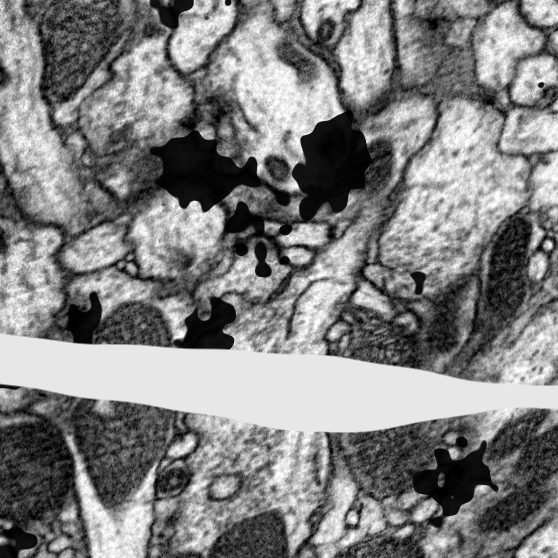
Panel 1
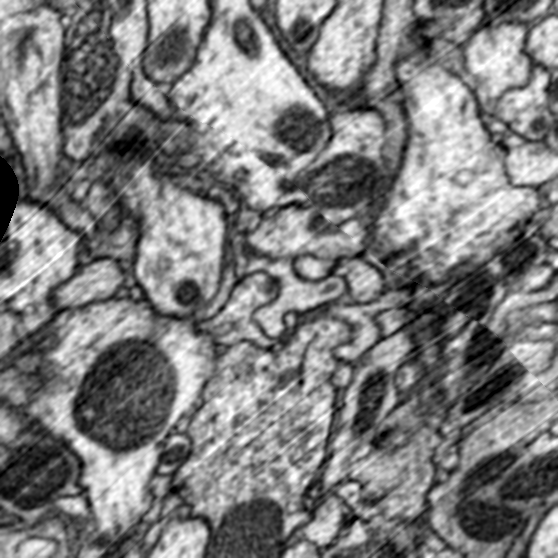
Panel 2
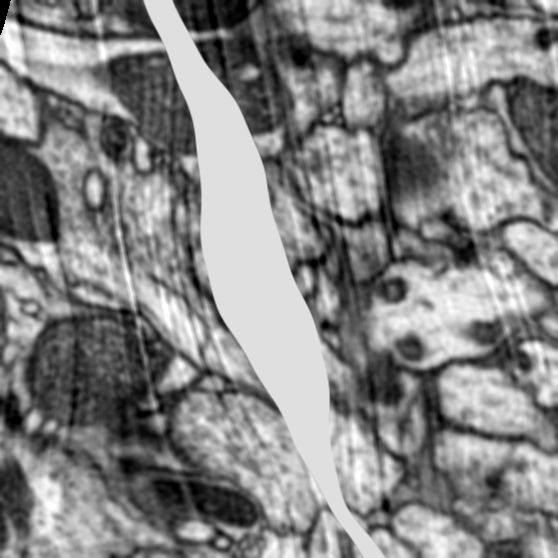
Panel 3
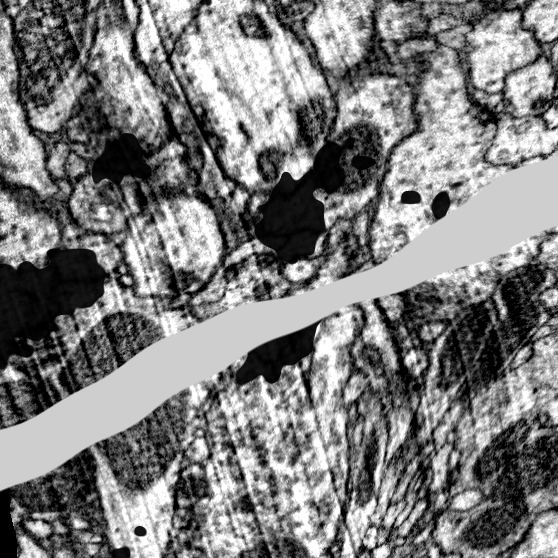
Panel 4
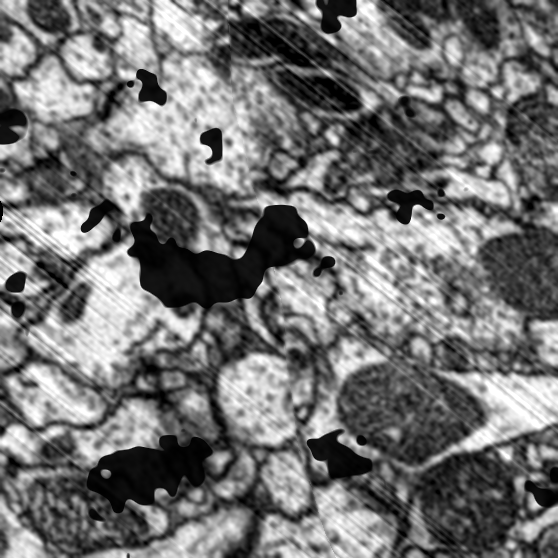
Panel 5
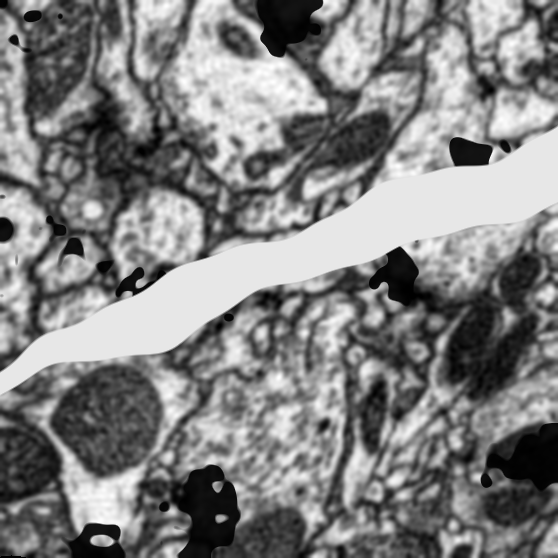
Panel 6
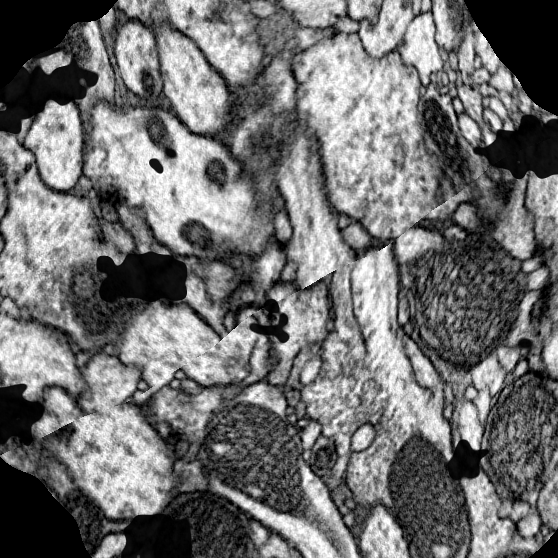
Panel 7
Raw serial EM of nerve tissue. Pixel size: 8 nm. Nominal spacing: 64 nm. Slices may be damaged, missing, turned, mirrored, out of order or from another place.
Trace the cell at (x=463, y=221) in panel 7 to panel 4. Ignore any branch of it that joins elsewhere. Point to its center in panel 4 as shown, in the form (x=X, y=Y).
(x=429, y=331)

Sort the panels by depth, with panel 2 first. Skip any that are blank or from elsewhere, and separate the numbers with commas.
2, 6, 4, 5, 1, 3, 7

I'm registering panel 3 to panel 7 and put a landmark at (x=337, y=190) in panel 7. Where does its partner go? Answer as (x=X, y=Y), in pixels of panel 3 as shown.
(x=255, y=404)

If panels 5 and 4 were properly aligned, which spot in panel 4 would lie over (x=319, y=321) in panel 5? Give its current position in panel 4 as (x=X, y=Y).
(x=218, y=304)

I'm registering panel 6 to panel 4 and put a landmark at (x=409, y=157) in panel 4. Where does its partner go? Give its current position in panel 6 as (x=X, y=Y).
(x=414, y=135)

